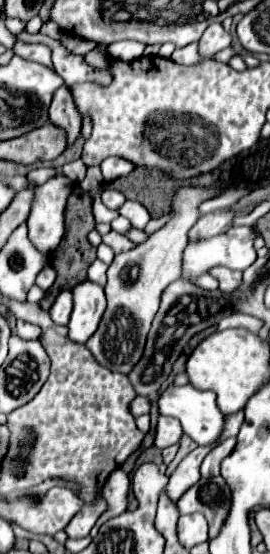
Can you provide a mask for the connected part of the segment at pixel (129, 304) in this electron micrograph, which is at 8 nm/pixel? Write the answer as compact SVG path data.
M177 187L171 205L175 215L147 241L135 245L125 253L115 255L107 271L107 309L101 317L97 331L87 341L87 347L99 365L107 367L109 371L129 373L139 363L139 359L143 357L151 321L159 309L161 293L181 275L181 251L185 249L185 243L189 239L189 229L201 217L199 205L207 199L219 197L223 191L223 187Z

